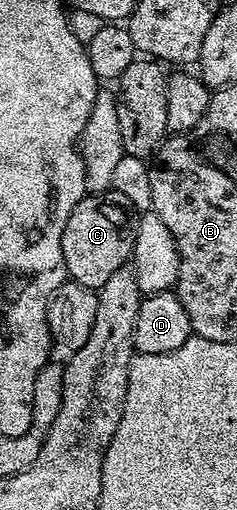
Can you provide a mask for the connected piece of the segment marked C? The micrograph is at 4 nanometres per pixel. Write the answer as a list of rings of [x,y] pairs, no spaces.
[[[112,188],[104,192],[89,192],[75,204],[71,216],[67,216],[67,224],[63,228],[61,248],[63,264],[68,281],[77,282],[83,288],[97,292],[111,276],[115,276],[122,269],[121,265],[128,263],[133,257],[133,236],[135,233],[135,211],[133,206],[117,190]]]

